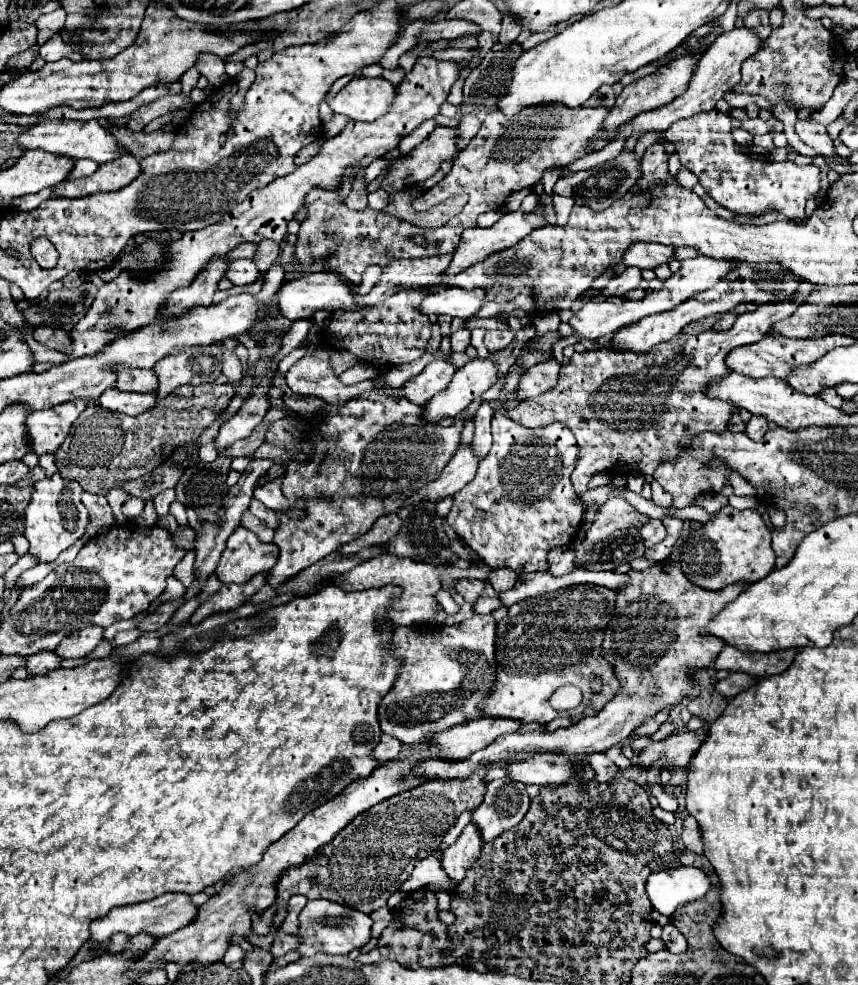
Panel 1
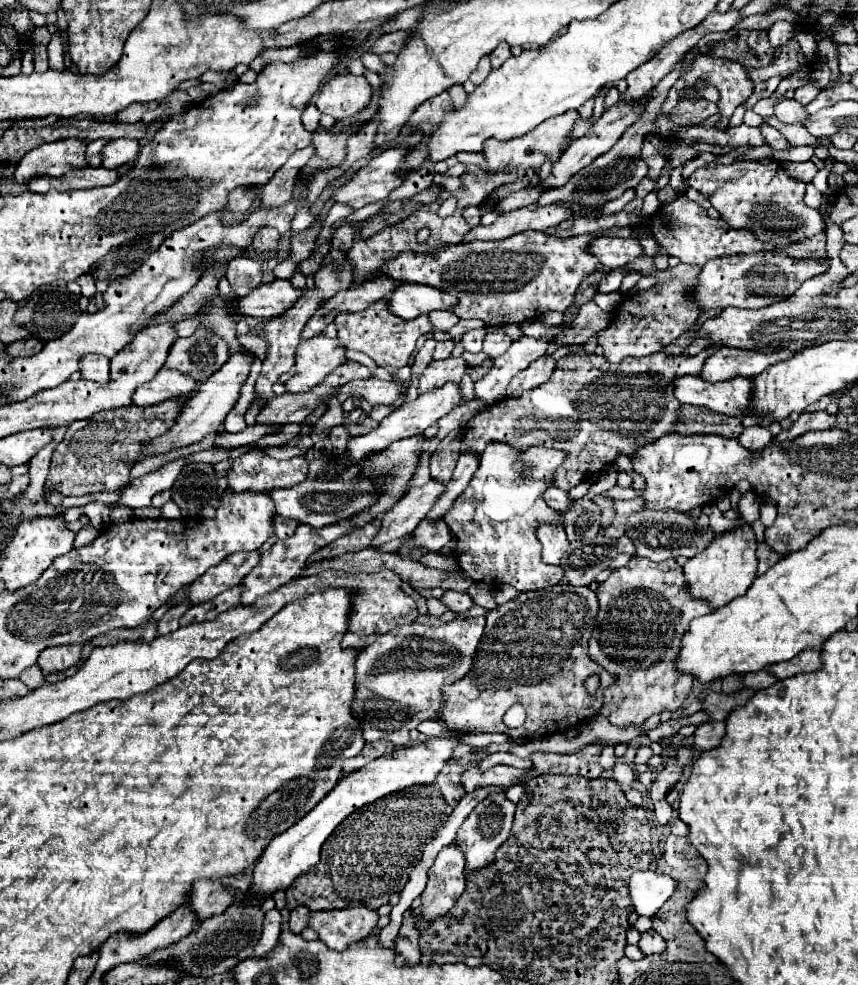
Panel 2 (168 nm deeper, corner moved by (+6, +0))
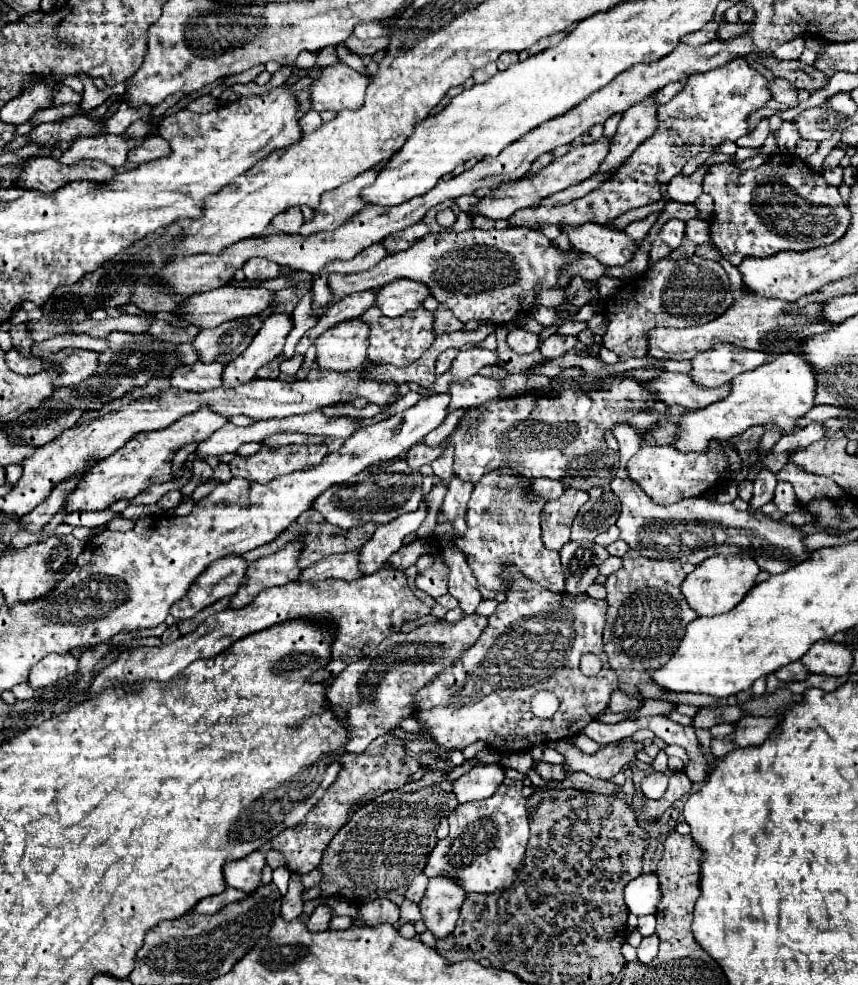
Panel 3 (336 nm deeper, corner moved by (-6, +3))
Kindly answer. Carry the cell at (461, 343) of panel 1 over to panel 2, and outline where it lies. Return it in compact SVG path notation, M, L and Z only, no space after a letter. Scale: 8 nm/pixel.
M451 339L451 341L441 341L441 343L437 343L435 353L433 353L433 359L447 359L447 357L451 355L453 347L455 347L455 341L453 341L453 339Z

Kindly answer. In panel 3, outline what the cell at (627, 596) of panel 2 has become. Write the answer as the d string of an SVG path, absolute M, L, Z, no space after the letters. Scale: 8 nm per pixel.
M629 550L623 556L623 566L605 582L609 610L603 650L609 658L609 666L619 676L619 690L629 698L643 700L639 684L649 682L649 670L657 670L669 662L685 634L685 626L697 618L697 612L689 608L681 594L683 580L685 572L681 562L671 558L653 560Z

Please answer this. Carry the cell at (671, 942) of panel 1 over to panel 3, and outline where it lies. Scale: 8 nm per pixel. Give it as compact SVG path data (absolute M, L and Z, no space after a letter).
M653 934L653 936L643 938L643 942L641 942L639 948L637 948L639 962L643 962L643 964L651 962L651 960L657 956L657 952L659 952L659 936Z

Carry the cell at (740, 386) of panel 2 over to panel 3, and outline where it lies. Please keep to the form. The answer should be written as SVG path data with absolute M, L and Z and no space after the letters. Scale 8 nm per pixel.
M663 372L659 378L653 378L647 386L649 390L655 392L657 398L667 402L669 406L679 404L689 410L701 410L713 402L723 400L731 392L731 384L707 388L695 384L695 380L689 374L675 374L675 372Z

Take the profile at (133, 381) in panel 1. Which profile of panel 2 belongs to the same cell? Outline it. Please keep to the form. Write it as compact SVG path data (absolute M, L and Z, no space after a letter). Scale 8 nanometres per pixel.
M85 357L81 361L81 379L95 381L95 383L109 383L109 359L107 357Z

